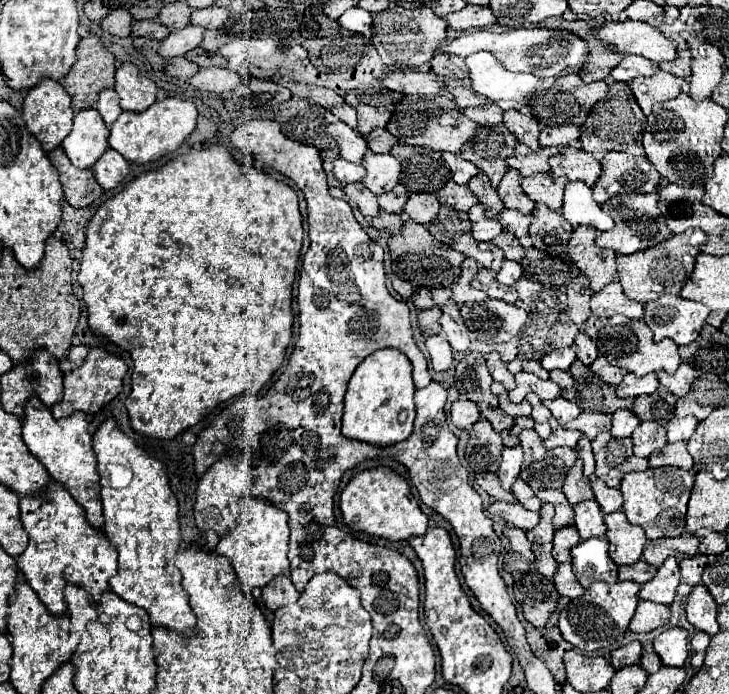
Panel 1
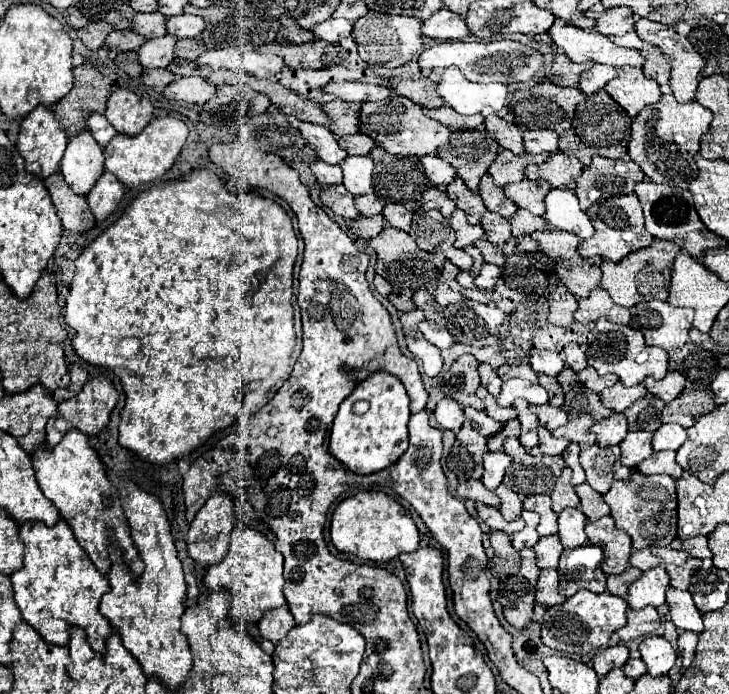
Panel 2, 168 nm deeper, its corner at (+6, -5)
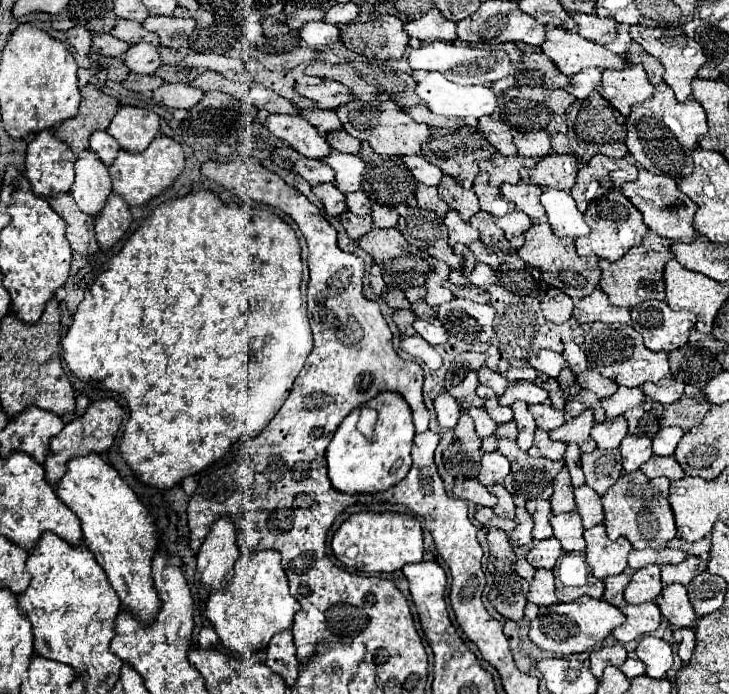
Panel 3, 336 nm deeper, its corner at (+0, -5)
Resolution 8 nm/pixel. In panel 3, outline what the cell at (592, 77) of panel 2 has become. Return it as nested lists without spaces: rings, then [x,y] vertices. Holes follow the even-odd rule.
[[[588,68],[588,70],[582,70],[580,74],[570,76],[570,84],[566,86],[566,92],[578,100],[588,98],[590,92],[600,84],[600,74],[602,74],[602,70]]]

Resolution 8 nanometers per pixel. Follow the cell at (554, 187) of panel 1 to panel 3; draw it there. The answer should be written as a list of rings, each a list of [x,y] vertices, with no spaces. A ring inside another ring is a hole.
[[[504,184],[500,186],[502,194],[516,204],[516,210],[522,210],[524,214],[530,216],[532,222],[538,222],[544,216],[544,208],[540,206],[540,192],[542,186],[534,186],[534,184]]]

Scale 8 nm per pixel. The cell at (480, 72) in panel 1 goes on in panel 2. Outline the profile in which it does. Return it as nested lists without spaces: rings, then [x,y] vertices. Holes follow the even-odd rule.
[[[446,68],[440,82],[438,94],[444,98],[446,106],[460,114],[496,114],[508,104],[506,84],[476,84],[470,82],[458,68]]]

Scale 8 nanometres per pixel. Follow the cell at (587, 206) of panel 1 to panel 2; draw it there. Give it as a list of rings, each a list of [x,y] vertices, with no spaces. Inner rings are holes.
[[[552,188],[546,196],[546,214],[544,218],[556,228],[576,234],[580,240],[586,240],[594,236],[594,228],[586,216],[586,212],[580,210],[578,196],[570,190],[558,190]]]

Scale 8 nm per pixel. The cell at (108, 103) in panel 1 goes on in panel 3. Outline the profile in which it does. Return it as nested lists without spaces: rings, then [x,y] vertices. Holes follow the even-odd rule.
[[[96,132],[90,138],[90,150],[96,152],[96,156],[100,158],[100,162],[104,166],[112,166],[120,146],[118,146],[118,142],[108,132]]]

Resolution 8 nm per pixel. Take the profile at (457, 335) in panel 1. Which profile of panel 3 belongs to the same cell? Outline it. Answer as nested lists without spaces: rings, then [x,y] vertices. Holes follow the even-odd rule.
[[[416,318],[414,322],[412,322],[412,326],[414,326],[414,330],[426,340],[426,342],[430,342],[432,346],[438,346],[438,344],[444,344],[446,340],[448,340],[448,336],[446,336],[446,330],[442,328],[442,326],[436,326],[436,324],[430,324],[430,322],[426,322],[426,320],[420,320],[420,318]]]

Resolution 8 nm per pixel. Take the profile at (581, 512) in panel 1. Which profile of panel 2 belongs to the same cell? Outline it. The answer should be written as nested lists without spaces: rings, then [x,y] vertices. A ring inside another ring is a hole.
[[[566,508],[558,514],[558,536],[564,548],[578,548],[586,546],[588,538],[584,532],[588,518],[582,514],[580,508]]]

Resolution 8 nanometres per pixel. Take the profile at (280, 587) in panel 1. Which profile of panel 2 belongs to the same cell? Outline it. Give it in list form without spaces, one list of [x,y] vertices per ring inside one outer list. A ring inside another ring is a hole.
[[[280,606],[280,610],[266,610],[266,614],[260,618],[258,628],[262,638],[272,640],[274,644],[294,626],[294,616],[290,616],[288,606]]]

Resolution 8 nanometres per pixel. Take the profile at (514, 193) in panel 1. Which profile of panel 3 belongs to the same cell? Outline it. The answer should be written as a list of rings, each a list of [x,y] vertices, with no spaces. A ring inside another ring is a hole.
[[[480,172],[474,180],[474,186],[472,190],[476,192],[478,196],[478,202],[480,202],[480,210],[492,214],[492,216],[504,216],[508,212],[514,212],[516,206],[512,206],[510,200],[506,200],[498,188],[492,188],[488,184],[488,174],[486,172]]]

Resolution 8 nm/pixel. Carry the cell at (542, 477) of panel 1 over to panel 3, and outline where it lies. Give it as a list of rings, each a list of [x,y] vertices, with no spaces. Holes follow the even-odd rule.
[[[502,438],[498,442],[498,450],[510,460],[510,472],[504,478],[504,486],[512,496],[520,496],[524,500],[542,498],[548,500],[552,496],[554,476],[564,468],[564,462],[552,462],[548,458],[532,458],[528,452],[520,450],[514,440]]]

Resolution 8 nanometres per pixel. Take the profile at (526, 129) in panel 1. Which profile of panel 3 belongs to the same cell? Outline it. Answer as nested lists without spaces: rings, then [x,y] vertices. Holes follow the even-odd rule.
[[[482,116],[478,120],[478,128],[484,132],[484,136],[488,138],[488,142],[504,156],[514,156],[516,154],[516,146],[512,142],[512,130],[508,124],[494,120],[490,116]]]

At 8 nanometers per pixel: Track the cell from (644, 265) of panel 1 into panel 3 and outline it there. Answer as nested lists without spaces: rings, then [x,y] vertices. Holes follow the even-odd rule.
[[[650,234],[642,240],[640,246],[632,246],[620,260],[616,262],[608,262],[608,260],[600,260],[600,290],[608,296],[612,306],[626,306],[632,308],[640,302],[646,300],[664,300],[664,266],[666,262],[672,258],[670,248],[664,244],[666,240],[660,238],[658,234]]]

